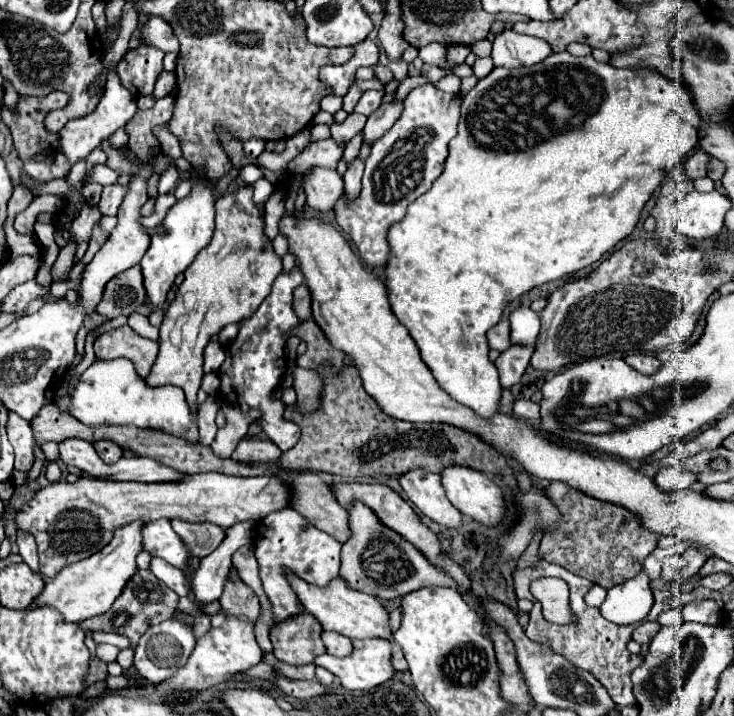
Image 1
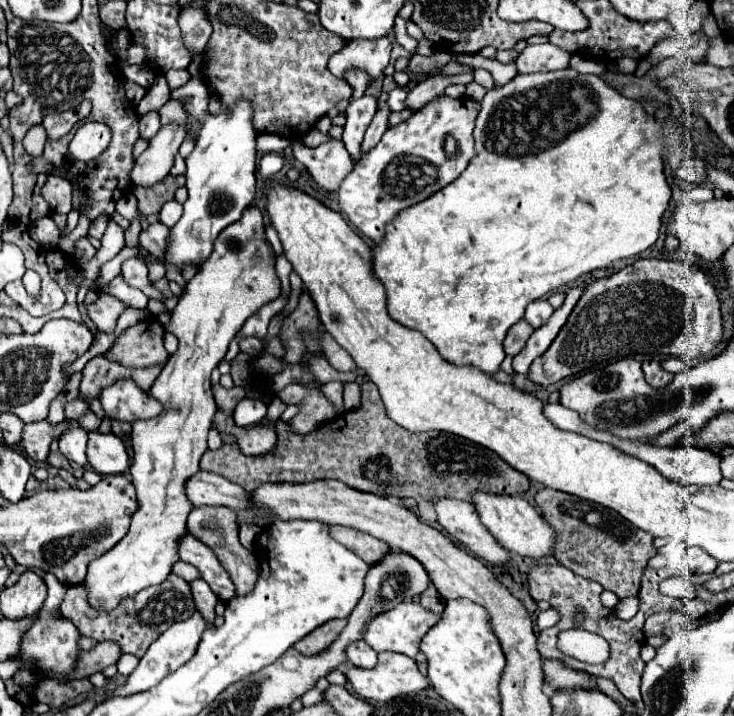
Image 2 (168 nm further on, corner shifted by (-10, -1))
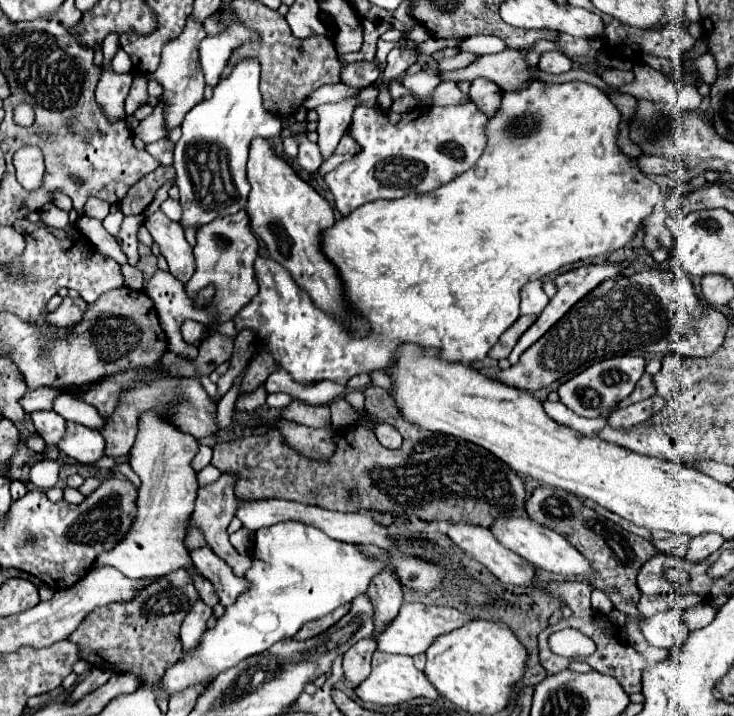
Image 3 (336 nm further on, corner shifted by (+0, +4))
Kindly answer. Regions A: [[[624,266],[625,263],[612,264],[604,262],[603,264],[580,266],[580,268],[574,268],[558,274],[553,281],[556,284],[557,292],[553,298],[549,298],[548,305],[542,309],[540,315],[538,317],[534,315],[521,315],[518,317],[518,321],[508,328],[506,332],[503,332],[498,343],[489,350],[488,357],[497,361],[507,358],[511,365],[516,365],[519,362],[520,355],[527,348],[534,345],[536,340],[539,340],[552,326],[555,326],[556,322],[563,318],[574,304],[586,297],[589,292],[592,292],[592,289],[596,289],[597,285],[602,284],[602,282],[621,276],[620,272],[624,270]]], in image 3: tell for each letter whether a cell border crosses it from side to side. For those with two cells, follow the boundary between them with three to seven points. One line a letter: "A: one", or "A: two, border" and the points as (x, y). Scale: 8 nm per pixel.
A: two, border (537, 317), (519, 336), (507, 357)

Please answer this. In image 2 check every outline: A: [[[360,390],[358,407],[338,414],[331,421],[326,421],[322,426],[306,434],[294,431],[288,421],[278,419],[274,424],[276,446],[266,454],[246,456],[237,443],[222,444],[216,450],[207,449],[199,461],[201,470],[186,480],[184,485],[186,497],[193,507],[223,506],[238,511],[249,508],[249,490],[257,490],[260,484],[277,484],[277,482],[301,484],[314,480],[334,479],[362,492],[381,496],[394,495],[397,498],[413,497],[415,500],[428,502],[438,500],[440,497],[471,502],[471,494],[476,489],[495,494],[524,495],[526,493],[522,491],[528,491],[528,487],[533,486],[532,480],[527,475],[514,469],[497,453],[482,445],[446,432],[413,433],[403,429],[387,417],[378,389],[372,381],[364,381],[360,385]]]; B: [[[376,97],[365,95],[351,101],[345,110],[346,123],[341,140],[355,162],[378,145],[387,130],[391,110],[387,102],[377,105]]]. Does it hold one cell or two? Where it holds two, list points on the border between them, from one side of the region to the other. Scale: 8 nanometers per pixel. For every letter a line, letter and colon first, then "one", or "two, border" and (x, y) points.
A: two, border (201, 470), (218, 472), (233, 482), (237, 482), (248, 492)
B: two, border (378, 105), (362, 137), (360, 144), (361, 157)

